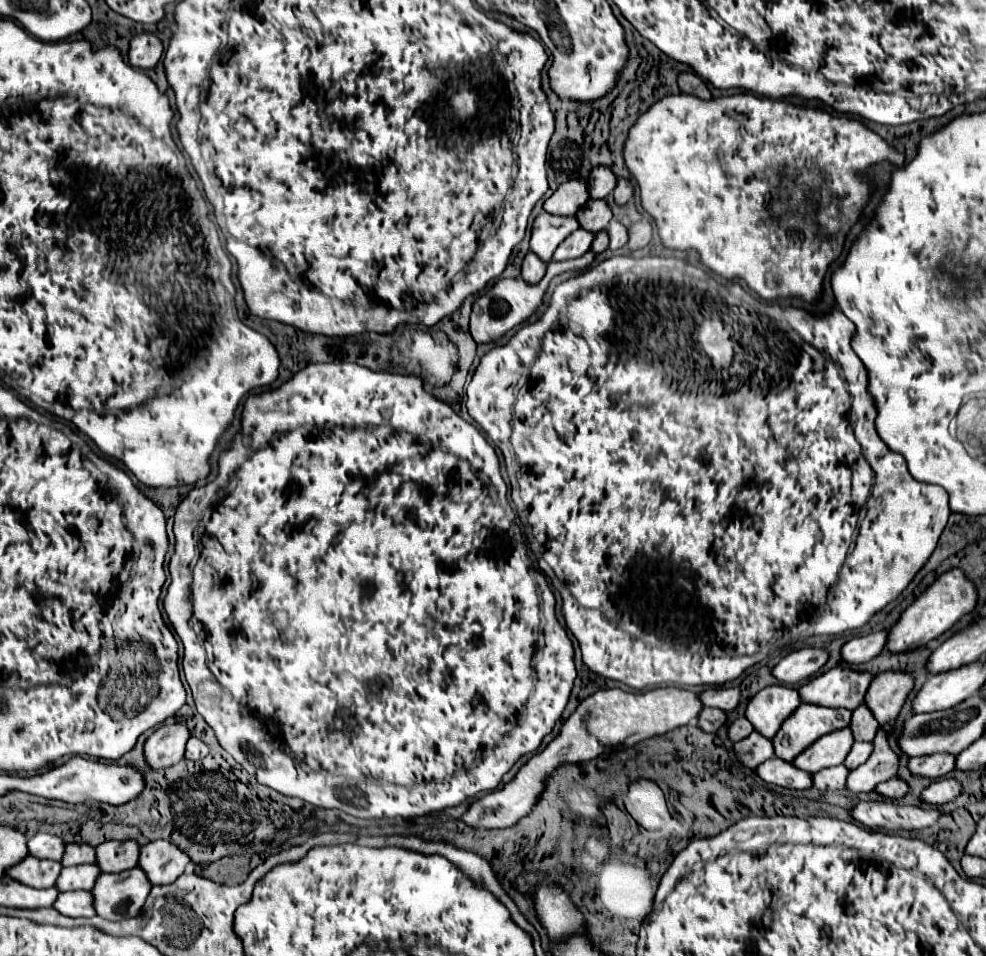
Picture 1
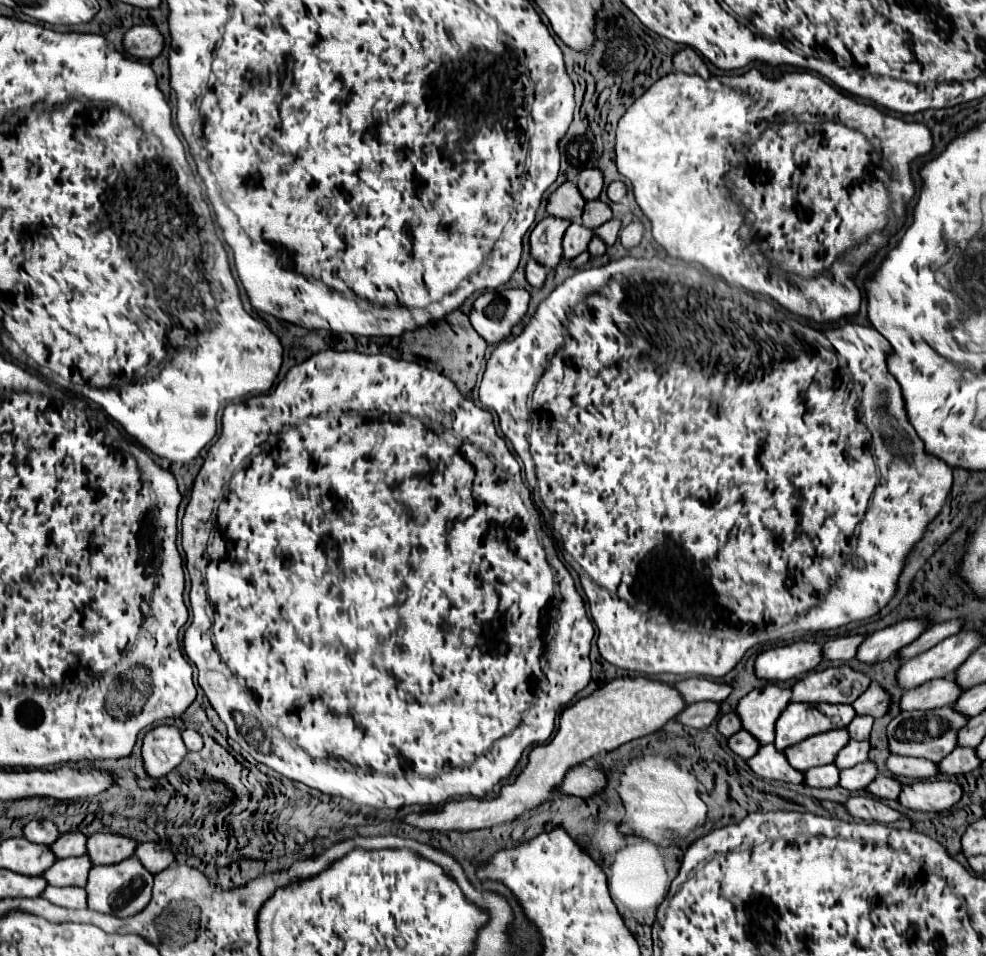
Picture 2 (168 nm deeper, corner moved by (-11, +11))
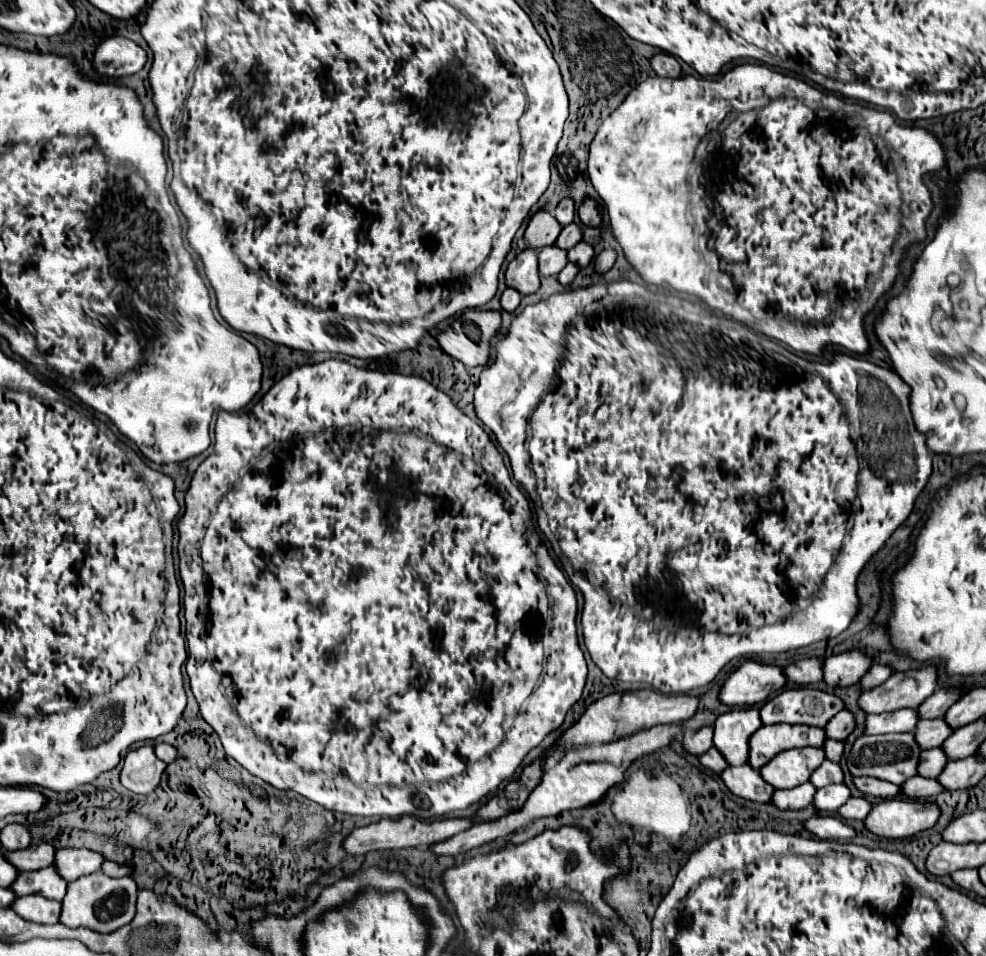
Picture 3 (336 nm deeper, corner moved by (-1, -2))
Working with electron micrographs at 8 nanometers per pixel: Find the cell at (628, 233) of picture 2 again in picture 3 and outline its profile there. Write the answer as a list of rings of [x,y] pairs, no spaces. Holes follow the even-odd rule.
[[[613,249],[601,251],[601,253],[597,255],[597,259],[595,259],[595,271],[597,271],[597,273],[605,273],[607,269],[613,267],[615,259],[617,259],[617,253],[615,253]]]

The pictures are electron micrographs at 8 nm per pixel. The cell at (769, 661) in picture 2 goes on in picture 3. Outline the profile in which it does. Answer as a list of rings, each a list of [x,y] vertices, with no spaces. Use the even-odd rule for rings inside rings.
[[[745,661],[727,677],[719,691],[719,701],[729,707],[753,707],[781,691],[785,675],[775,665]]]

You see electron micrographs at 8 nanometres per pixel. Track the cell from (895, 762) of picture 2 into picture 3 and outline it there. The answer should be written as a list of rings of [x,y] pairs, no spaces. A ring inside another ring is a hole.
[[[853,777],[853,785],[867,797],[883,797],[883,799],[893,799],[897,797],[899,785],[893,783],[885,783],[881,779],[873,779],[873,777]]]

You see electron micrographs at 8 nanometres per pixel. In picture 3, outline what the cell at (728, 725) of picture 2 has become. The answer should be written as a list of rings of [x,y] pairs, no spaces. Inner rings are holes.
[[[701,727],[693,735],[691,735],[691,731],[687,731],[687,733],[683,733],[681,745],[691,755],[701,755],[709,747],[713,747],[713,729],[711,727]]]

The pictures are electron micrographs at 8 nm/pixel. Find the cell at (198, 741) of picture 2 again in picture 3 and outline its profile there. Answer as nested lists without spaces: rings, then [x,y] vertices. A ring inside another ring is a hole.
[[[157,743],[155,745],[155,755],[163,761],[163,763],[171,763],[177,757],[177,749],[169,743]]]

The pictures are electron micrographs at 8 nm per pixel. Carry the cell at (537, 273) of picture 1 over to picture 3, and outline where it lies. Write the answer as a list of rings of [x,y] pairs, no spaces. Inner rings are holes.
[[[507,287],[507,289],[501,293],[501,309],[503,309],[503,311],[513,313],[513,311],[519,307],[519,303],[521,303],[521,295],[519,295],[517,291],[513,291],[513,289]]]

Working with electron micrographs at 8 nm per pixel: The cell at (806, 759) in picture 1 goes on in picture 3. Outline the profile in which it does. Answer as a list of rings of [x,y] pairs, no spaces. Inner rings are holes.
[[[821,747],[789,749],[773,757],[765,767],[759,769],[759,773],[775,789],[793,789],[809,781],[809,775],[823,763],[823,759],[825,753],[821,751]]]

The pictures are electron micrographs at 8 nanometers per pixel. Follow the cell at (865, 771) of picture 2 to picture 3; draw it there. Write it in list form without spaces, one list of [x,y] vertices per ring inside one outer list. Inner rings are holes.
[[[839,783],[839,785],[827,785],[827,787],[823,787],[823,789],[817,789],[817,793],[815,793],[815,797],[813,797],[813,807],[817,809],[817,811],[825,811],[825,813],[833,813],[833,811],[837,811],[847,799],[849,799],[849,789],[843,785],[843,783]]]

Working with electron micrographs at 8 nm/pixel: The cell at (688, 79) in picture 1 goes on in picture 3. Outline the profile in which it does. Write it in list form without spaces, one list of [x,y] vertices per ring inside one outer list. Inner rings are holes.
[[[657,53],[649,59],[653,71],[659,75],[659,77],[679,77],[681,75],[681,67],[677,63],[675,57],[671,55],[665,55],[665,53]]]

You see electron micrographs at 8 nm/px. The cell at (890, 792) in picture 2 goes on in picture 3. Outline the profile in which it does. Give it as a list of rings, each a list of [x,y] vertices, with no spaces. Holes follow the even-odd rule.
[[[851,797],[843,807],[837,809],[841,819],[865,819],[865,813],[869,813],[871,803],[865,797]]]

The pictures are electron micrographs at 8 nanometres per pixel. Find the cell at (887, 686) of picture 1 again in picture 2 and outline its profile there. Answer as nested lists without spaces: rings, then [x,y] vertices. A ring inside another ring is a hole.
[[[871,682],[871,686],[851,706],[859,716],[869,714],[873,718],[883,718],[889,712],[891,698],[889,692],[879,682]]]

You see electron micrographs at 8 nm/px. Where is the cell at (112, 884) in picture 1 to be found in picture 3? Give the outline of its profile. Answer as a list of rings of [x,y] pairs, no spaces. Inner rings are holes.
[[[101,871],[85,875],[73,883],[67,885],[67,895],[61,901],[61,923],[75,929],[75,927],[87,927],[97,933],[111,933],[125,923],[131,923],[135,915],[135,899],[137,899],[137,885],[131,877],[107,877],[101,875]]]

